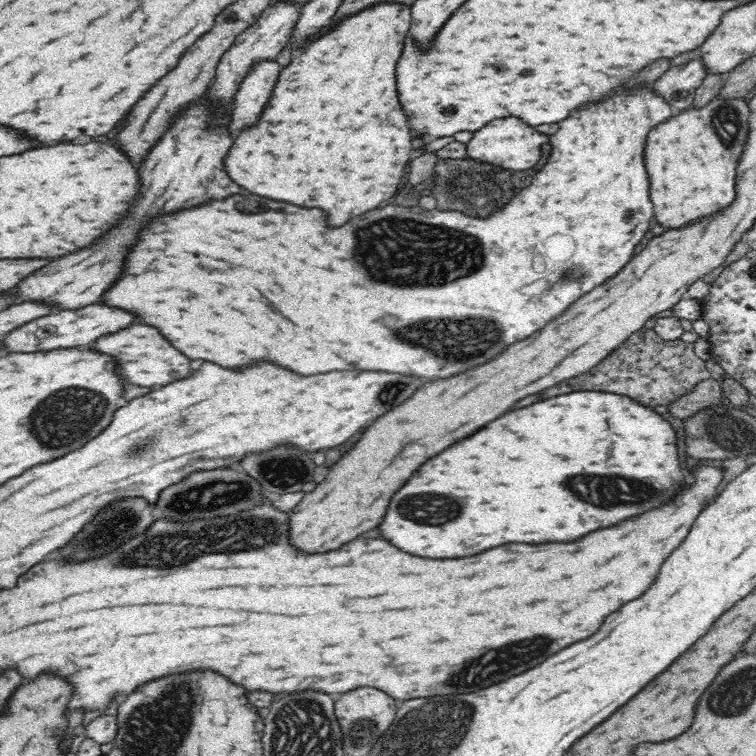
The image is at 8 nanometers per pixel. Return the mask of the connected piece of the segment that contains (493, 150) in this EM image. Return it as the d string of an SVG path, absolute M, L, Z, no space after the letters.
M502 118L480 128L467 142L466 152L468 160L478 164L496 166L506 171L522 171L538 164L542 154L542 144L546 142L548 142L546 134L520 122L520 118Z

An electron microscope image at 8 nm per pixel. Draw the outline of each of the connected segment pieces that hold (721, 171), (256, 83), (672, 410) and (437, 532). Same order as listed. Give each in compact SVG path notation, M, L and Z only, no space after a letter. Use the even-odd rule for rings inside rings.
M716 96L703 107L675 111L666 122L652 128L644 160L658 224L679 229L731 205L736 196L736 164L748 136L748 114L744 98Z
M276 58L258 61L252 65L234 95L228 122L230 132L258 122L258 114L262 114L264 104L271 97L281 69Z
M706 379L696 384L692 392L667 404L669 413L676 418L688 418L693 414L702 412L710 405L720 403L722 396L721 380Z
M584 390L508 412L488 428L484 426L480 432L424 462L392 496L384 522L378 528L380 538L392 542L402 552L422 558L464 558L508 542L578 540L588 532L666 504L684 482L678 464L676 432L660 414L648 408L624 394ZM456 502L458 510L450 510Z

